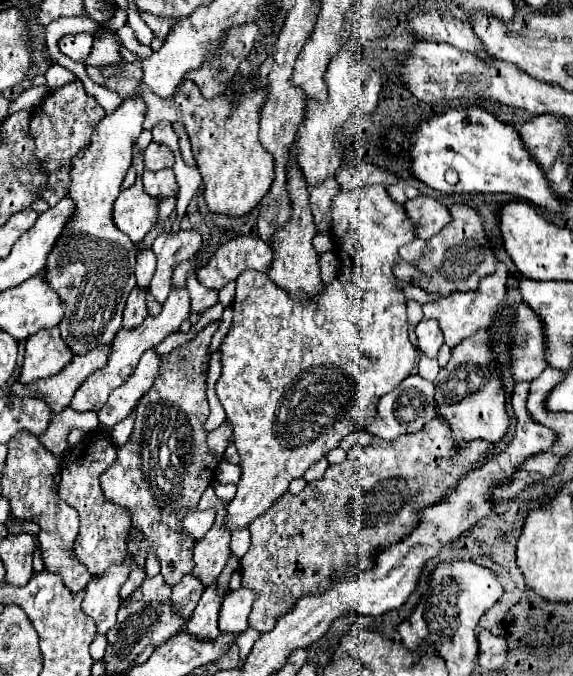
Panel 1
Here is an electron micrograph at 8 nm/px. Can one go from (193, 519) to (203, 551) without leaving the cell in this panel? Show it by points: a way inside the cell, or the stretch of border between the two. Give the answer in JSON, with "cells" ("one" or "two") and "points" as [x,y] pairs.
{"cells":"two","points":[[194,544],[204,538],[216,521],[216,513],[213,509],[197,509]]}

